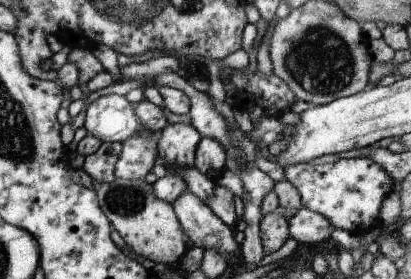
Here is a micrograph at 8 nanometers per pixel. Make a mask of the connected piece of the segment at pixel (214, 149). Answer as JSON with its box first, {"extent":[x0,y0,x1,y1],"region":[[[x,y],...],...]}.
{"extent":[194,137,226,184],"region":[[[202,137],[196,147],[194,167],[216,184],[226,170],[225,157],[225,148],[217,140]]]}

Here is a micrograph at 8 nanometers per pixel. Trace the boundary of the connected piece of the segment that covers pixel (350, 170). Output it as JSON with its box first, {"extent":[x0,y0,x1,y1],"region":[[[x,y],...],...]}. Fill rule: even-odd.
{"extent":[284,157,394,235],"region":[[[367,157],[319,165],[298,163],[288,165],[284,171],[285,178],[300,193],[304,207],[323,214],[334,227],[357,235],[378,224],[382,200],[394,190],[394,180],[387,170]]]}

